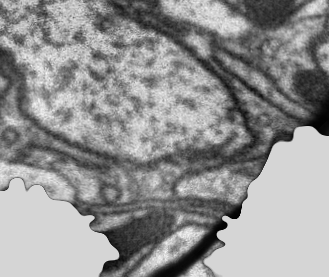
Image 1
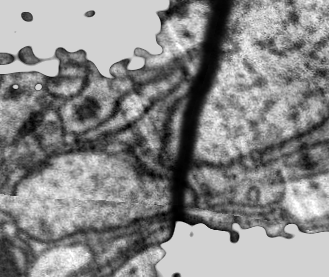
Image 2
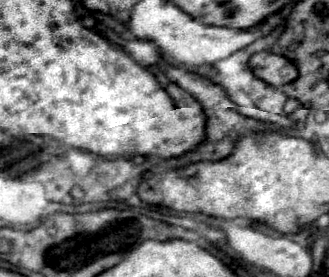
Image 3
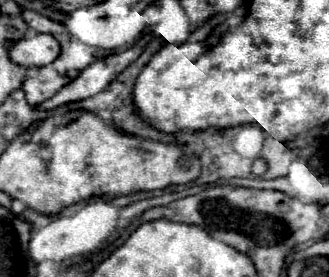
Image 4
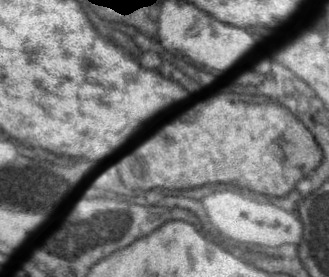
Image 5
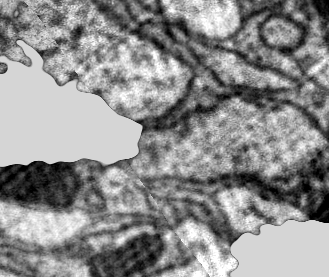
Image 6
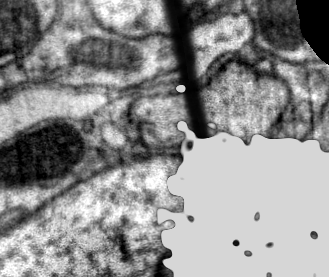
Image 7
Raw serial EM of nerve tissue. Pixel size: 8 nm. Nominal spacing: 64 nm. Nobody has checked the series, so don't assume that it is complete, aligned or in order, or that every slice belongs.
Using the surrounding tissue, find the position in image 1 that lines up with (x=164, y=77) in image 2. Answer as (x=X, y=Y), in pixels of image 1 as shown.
(x=225, y=53)

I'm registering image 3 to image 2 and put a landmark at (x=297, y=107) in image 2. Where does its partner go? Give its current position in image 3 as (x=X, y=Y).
(x=10, y=107)

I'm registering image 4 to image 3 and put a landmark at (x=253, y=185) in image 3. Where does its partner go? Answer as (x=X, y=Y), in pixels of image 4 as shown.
(x=82, y=170)

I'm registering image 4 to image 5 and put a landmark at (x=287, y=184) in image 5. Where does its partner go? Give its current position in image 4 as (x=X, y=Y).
(x=38, y=199)

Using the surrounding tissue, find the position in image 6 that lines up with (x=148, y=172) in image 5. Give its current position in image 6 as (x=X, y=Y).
(x=163, y=165)

